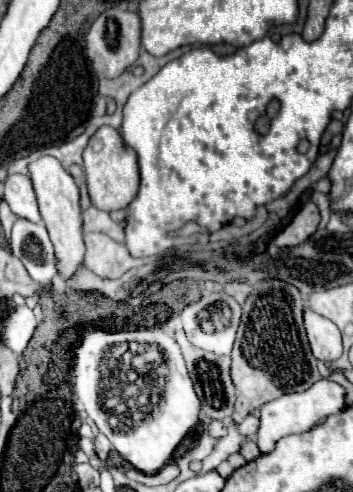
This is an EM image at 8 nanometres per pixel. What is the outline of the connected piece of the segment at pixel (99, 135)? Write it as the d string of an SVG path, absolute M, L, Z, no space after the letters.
M110 126L98 128L98 132L90 138L84 150L84 170L86 170L88 192L96 208L112 212L112 210L126 208L136 198L136 192L140 186L138 160L134 150L124 144L124 138L120 136L118 130Z

